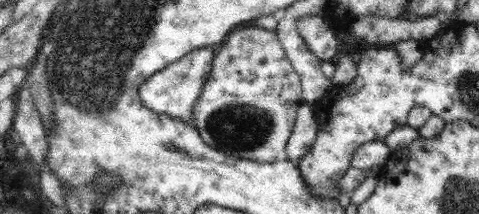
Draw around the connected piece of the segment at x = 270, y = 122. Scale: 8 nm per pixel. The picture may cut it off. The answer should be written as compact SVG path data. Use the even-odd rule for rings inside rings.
M254 25L238 28L226 36L213 53L211 73L193 107L191 126L197 129L207 145L235 157L259 162L273 162L286 157L286 144L293 132L297 108L306 104L300 76L284 54L276 32Z

